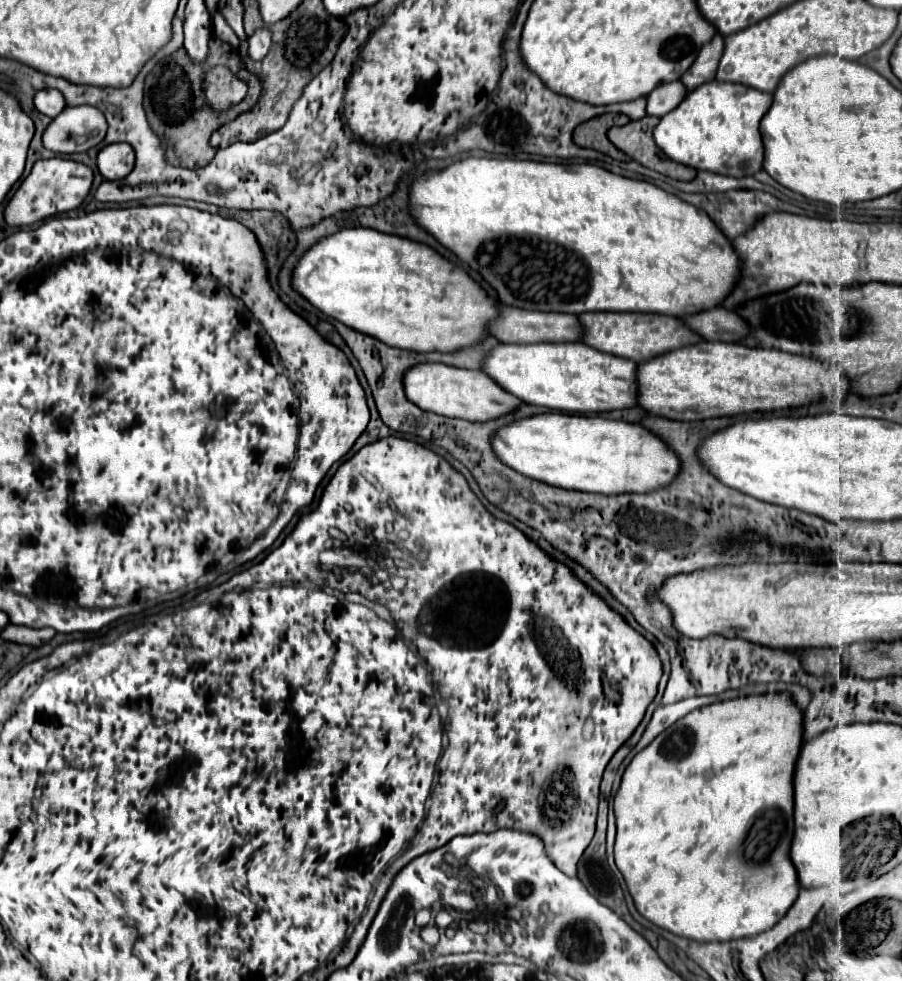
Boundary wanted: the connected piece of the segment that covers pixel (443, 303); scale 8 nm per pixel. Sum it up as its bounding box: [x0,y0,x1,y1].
[291,227,495,351]

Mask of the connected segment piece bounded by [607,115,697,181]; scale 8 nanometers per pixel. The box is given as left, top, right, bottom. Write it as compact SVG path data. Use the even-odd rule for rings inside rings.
M647 115L643 119L629 121L625 127L611 127L607 135L617 149L627 153L631 159L641 163L643 167L653 169L671 179L693 181L697 175L695 169L675 163L667 155L663 155L663 151L659 151L659 147L655 145L653 129L657 123L659 123L659 117Z

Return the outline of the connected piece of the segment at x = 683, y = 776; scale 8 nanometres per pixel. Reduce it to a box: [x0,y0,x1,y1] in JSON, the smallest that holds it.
[613,695,803,941]

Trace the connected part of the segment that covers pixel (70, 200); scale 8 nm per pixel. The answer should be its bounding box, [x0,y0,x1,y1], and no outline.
[5,157,93,227]

